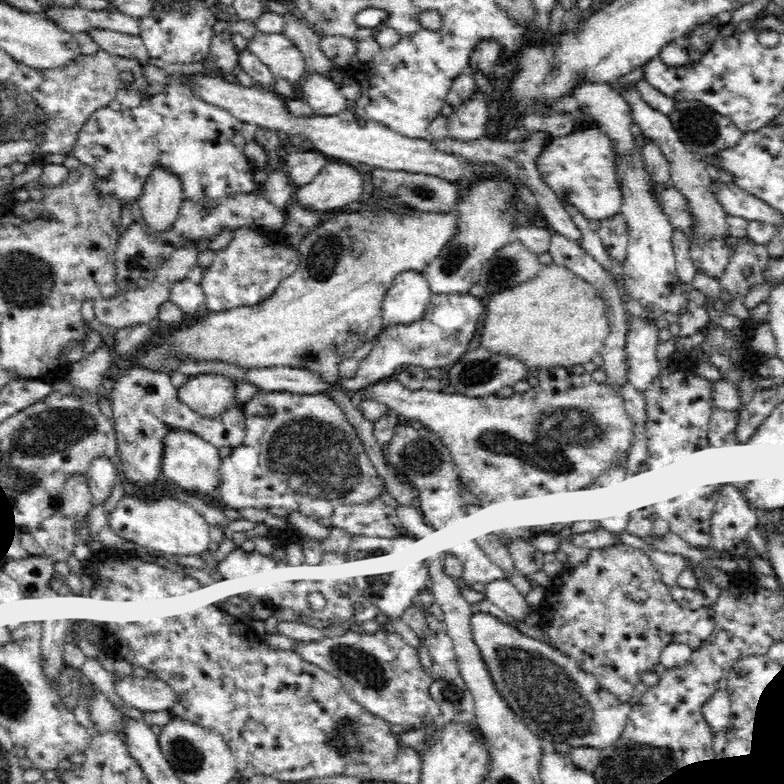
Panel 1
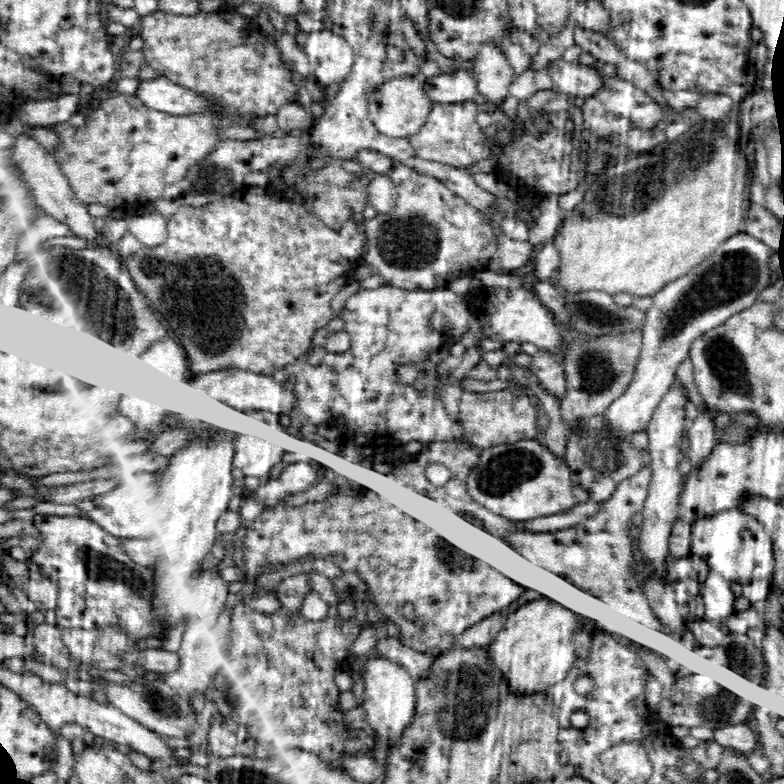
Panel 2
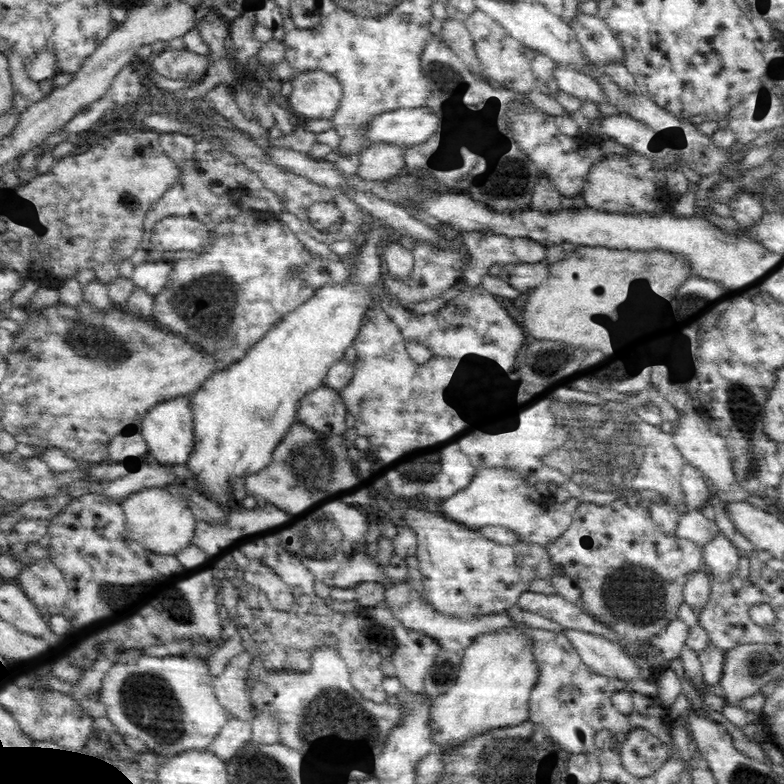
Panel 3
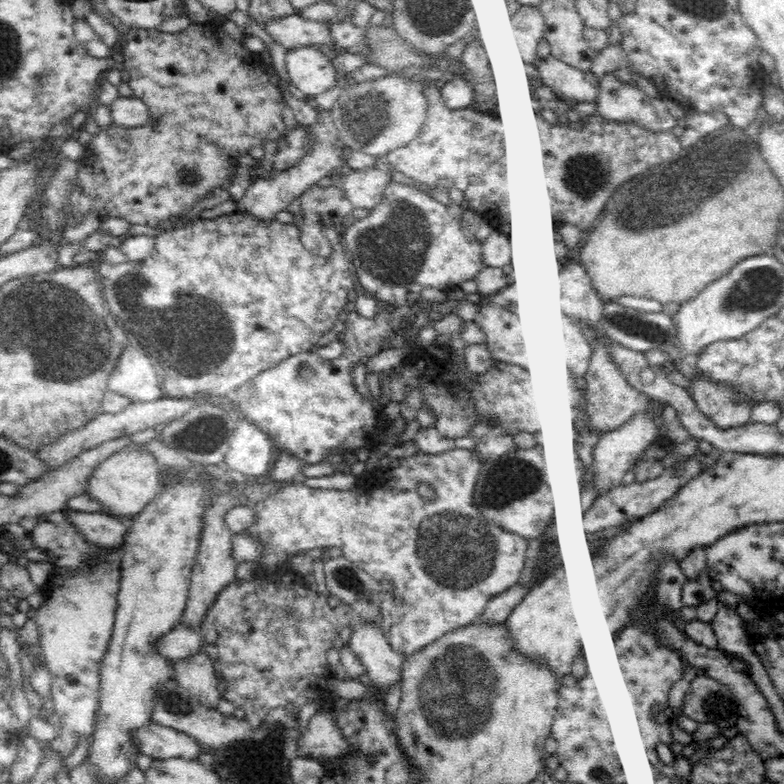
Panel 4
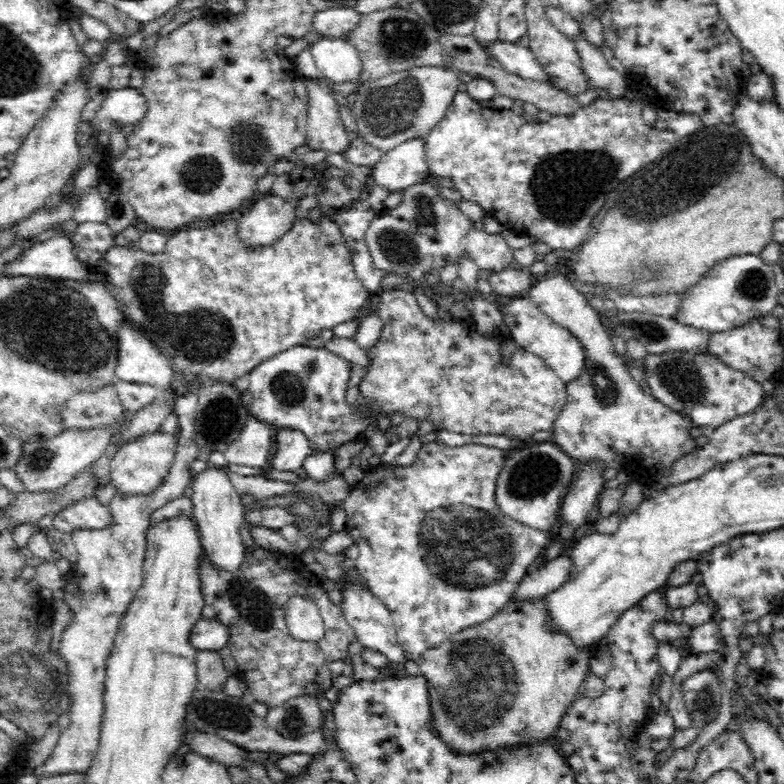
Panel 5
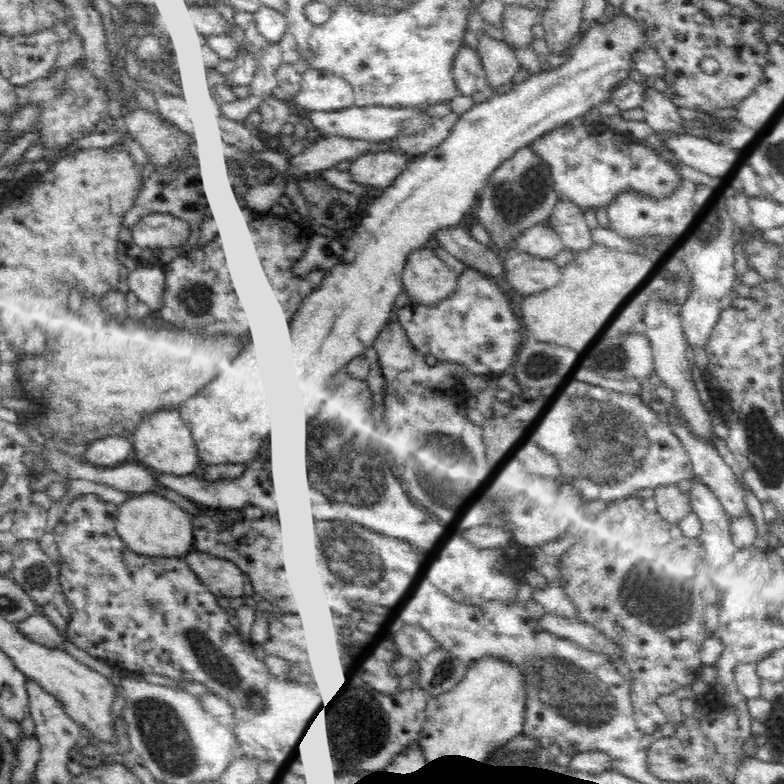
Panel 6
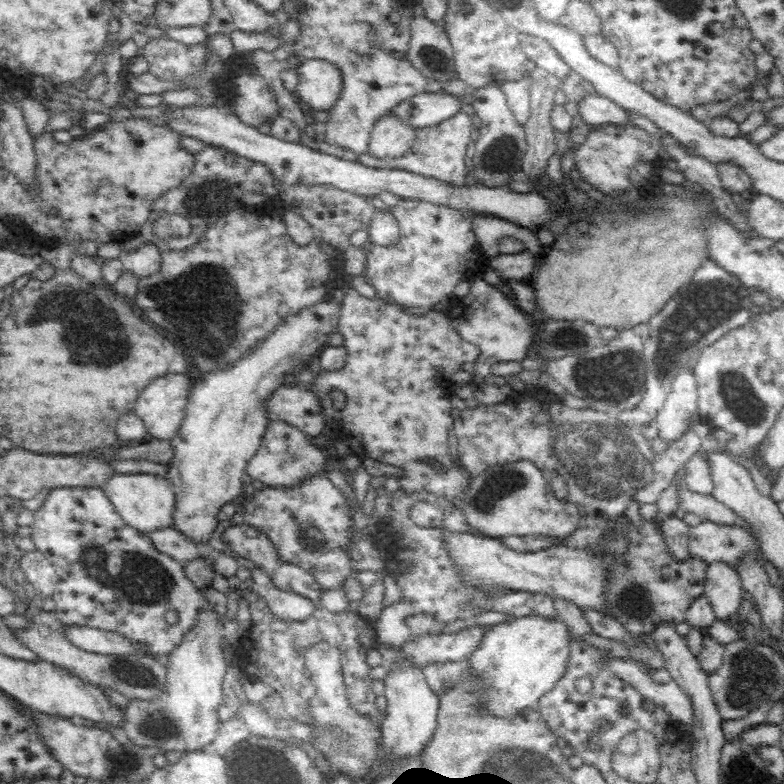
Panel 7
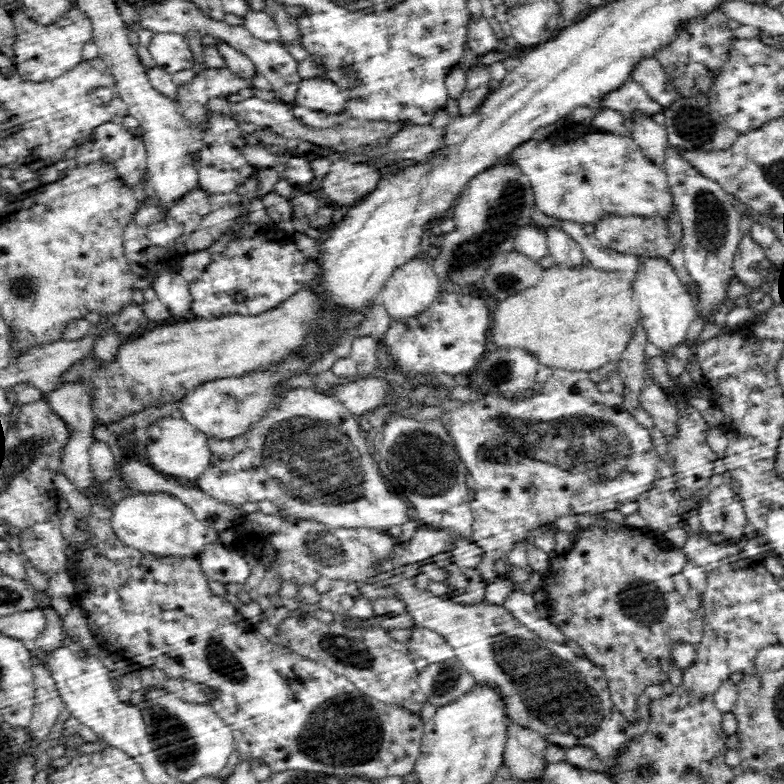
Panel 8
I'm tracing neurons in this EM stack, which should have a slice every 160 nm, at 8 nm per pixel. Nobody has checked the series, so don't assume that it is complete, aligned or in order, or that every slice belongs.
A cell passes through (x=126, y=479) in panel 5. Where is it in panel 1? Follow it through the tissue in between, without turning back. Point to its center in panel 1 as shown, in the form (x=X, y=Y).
(x=168, y=527)

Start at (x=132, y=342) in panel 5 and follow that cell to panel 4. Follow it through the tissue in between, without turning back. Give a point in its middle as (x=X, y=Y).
(x=137, y=379)

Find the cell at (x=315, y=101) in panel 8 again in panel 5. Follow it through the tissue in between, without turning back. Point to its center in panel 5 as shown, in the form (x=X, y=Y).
(x=339, y=62)

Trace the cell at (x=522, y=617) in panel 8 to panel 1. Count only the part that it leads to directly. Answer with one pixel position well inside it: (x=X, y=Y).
(x=502, y=593)

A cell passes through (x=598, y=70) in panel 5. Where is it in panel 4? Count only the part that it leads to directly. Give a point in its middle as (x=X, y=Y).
(x=620, y=103)

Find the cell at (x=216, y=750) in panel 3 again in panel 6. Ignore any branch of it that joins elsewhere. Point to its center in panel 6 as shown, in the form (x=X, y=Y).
(x=242, y=774)

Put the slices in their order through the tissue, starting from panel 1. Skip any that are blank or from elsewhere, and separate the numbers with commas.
1, 8, 6, 3, 7, 2, 4, 5

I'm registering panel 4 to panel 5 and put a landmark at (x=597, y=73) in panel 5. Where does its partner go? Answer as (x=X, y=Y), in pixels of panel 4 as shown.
(x=613, y=70)

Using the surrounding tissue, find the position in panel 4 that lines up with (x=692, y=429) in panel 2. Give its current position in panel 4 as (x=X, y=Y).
(x=706, y=438)

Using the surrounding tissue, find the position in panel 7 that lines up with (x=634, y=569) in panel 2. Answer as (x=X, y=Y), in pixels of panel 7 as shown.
(x=635, y=580)

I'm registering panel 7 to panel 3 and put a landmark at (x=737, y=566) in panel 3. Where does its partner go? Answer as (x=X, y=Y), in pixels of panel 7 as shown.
(x=741, y=574)

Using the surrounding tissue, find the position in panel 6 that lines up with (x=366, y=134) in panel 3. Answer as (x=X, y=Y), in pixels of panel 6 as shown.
(x=377, y=127)

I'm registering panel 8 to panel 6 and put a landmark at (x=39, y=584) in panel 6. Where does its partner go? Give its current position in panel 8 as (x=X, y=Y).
(x=42, y=576)

